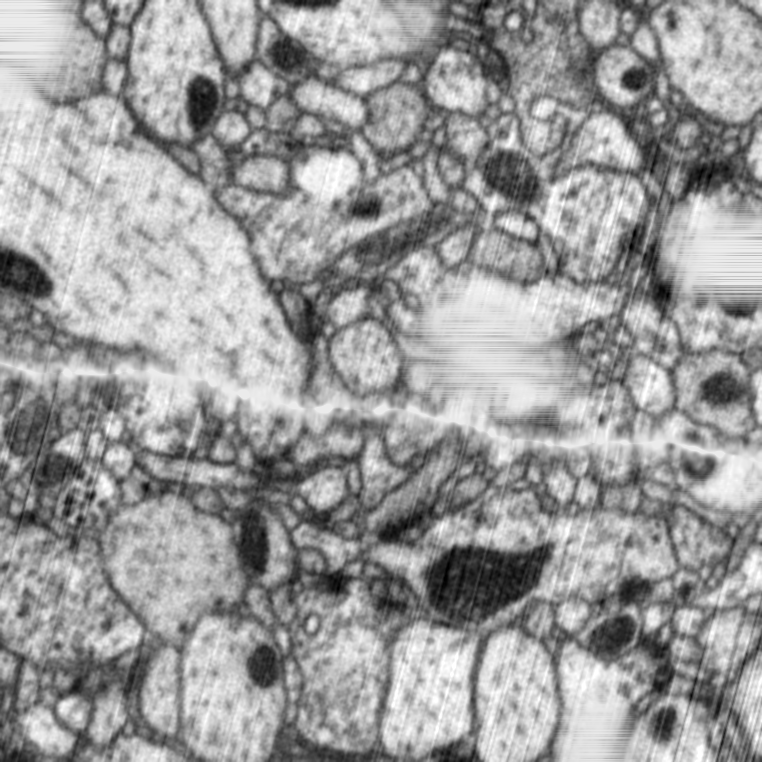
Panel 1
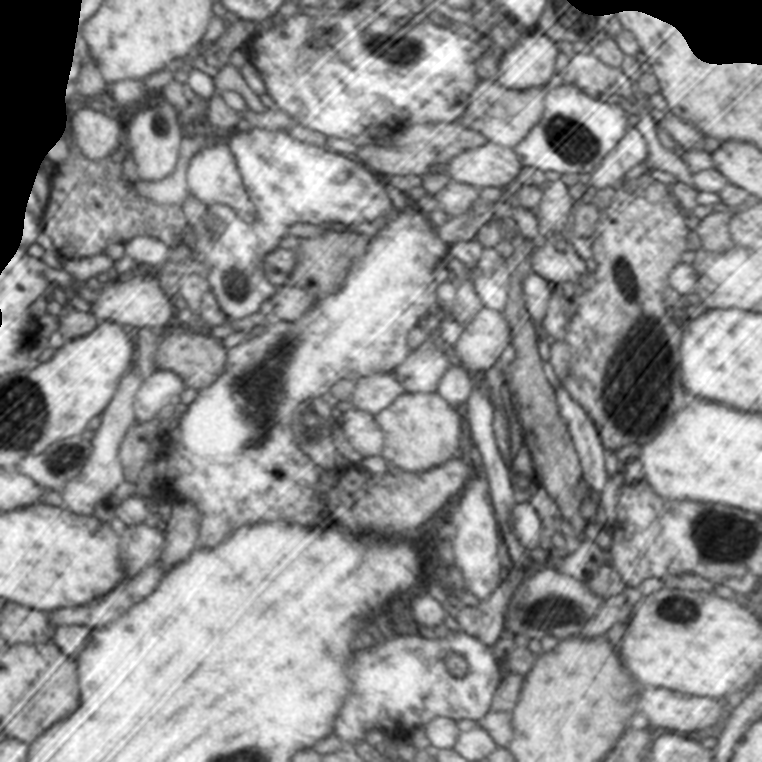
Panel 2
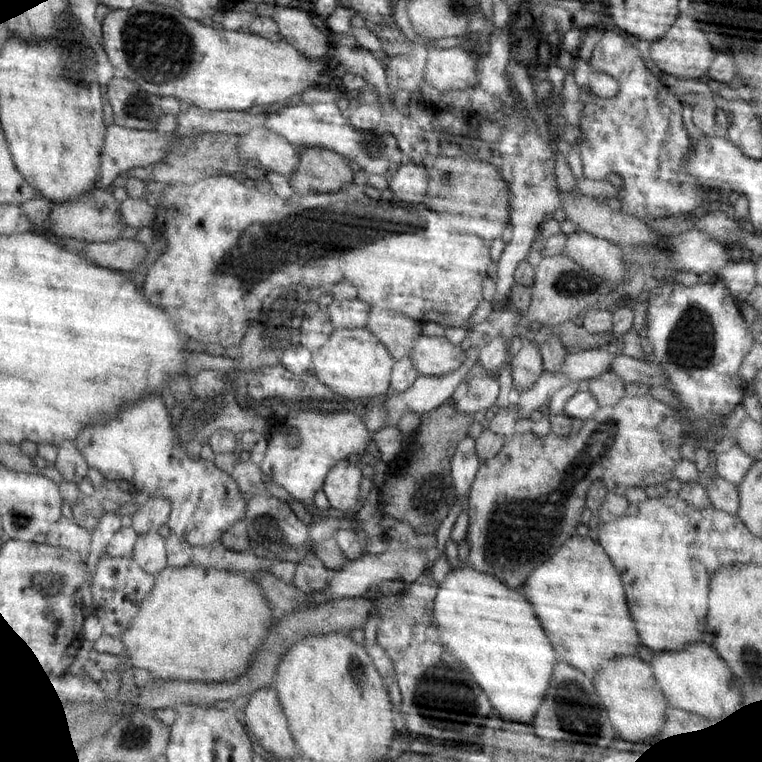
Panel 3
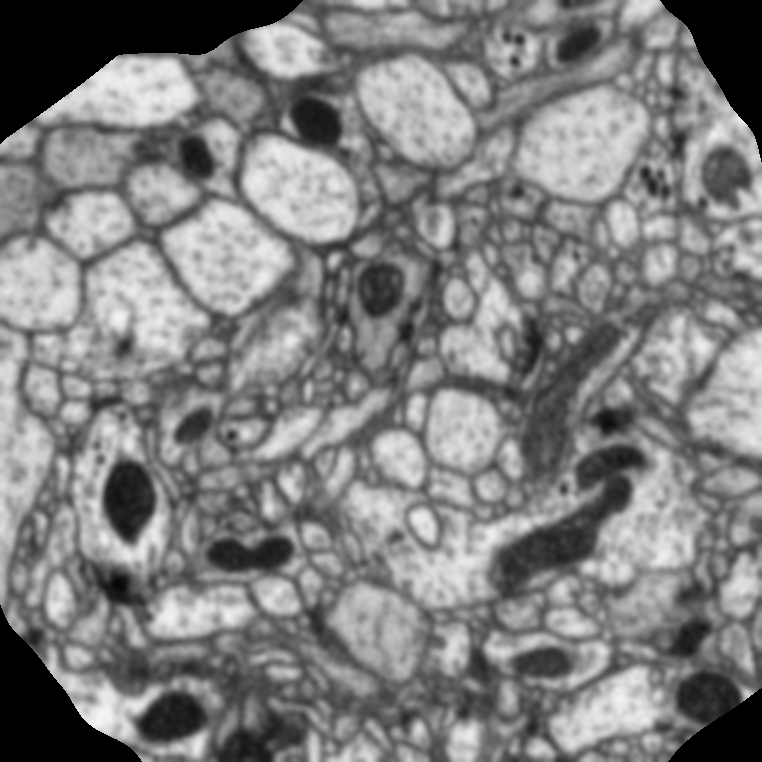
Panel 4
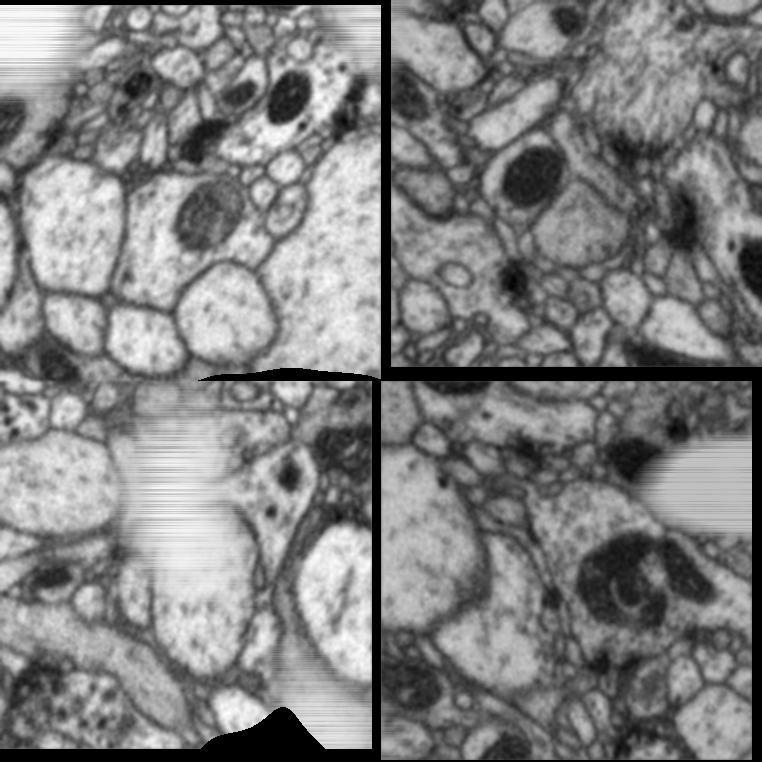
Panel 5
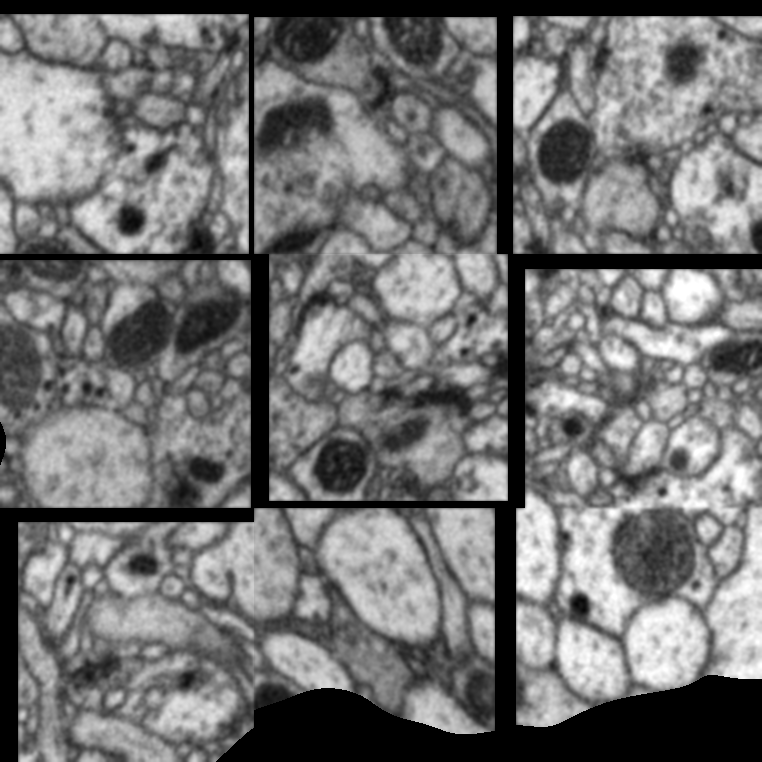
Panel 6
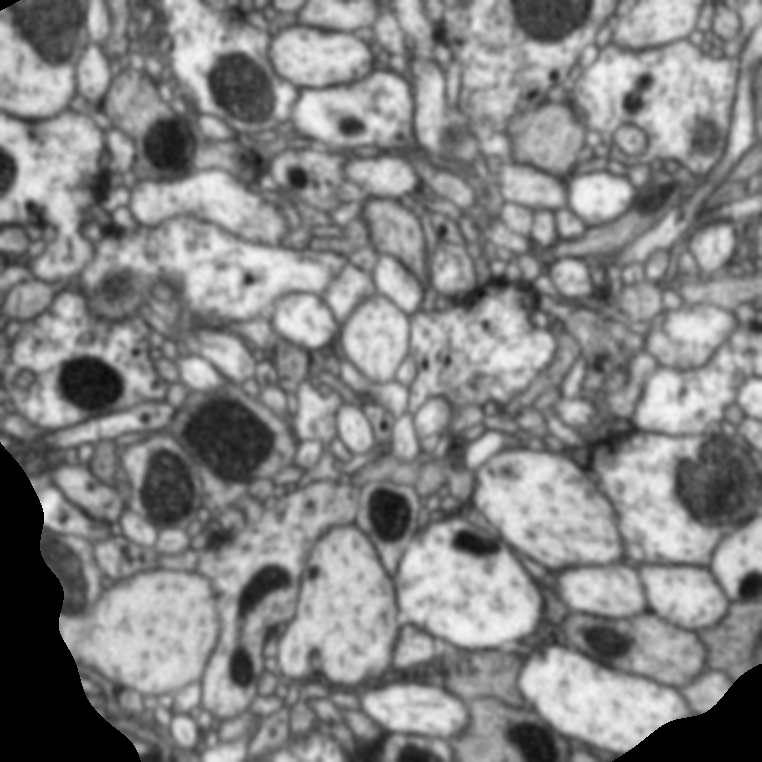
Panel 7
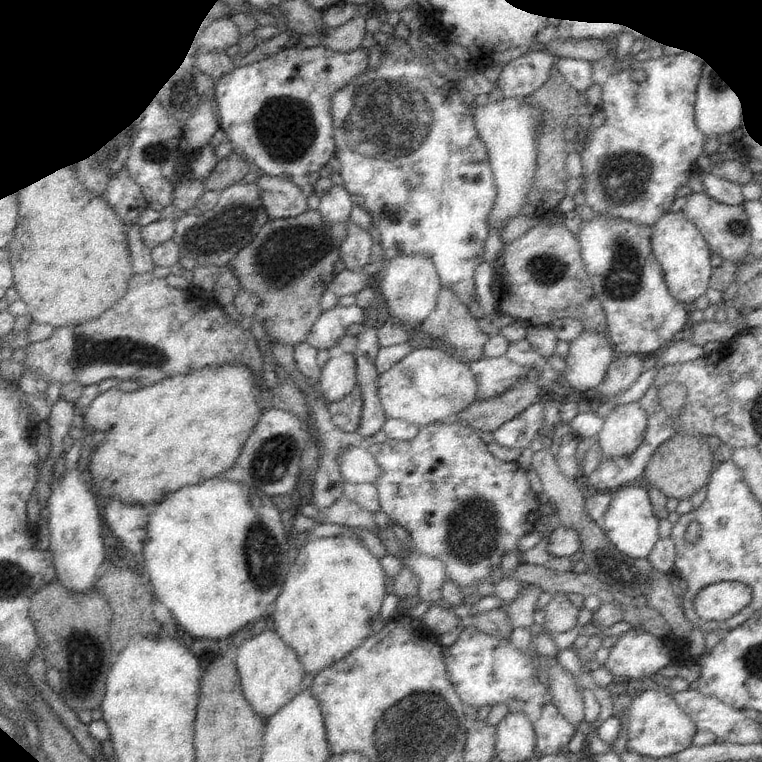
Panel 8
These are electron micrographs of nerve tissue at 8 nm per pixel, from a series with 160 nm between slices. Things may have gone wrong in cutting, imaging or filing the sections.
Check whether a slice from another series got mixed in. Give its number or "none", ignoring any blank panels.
none

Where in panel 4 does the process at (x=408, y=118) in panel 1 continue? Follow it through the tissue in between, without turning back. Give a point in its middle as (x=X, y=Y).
(x=521, y=612)

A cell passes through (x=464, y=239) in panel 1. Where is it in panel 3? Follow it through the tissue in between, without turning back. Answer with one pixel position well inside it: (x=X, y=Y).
(x=410, y=182)

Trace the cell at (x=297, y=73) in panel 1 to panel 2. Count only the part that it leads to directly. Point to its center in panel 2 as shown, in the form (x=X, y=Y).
(x=54, y=468)

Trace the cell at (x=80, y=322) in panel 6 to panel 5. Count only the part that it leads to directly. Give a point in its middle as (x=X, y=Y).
(x=20, y=382)

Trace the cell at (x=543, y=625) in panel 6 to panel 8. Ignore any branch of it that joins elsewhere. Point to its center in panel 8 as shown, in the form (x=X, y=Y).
(x=271, y=673)

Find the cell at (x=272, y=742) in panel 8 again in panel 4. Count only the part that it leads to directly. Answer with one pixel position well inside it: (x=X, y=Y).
(x=92, y=224)

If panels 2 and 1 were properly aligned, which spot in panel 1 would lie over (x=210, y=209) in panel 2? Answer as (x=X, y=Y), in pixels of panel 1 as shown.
(x=550, y=133)

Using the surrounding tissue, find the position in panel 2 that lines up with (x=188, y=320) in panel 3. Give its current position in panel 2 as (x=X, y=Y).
(x=269, y=538)

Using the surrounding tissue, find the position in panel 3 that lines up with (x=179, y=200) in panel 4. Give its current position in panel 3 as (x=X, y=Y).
(x=592, y=664)

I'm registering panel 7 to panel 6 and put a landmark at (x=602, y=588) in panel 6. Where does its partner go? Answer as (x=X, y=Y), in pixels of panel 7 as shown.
(x=690, y=538)

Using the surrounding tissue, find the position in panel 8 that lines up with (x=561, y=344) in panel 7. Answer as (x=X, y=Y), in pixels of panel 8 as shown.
(x=491, y=565)

